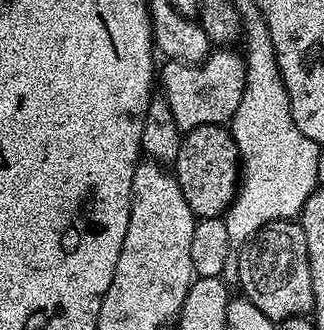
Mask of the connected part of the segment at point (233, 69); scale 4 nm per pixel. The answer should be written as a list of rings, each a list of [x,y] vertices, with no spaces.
[[[225,46],[220,50],[210,51],[209,56],[199,64],[180,64],[177,60],[165,60],[162,68],[160,65],[159,88],[167,106],[171,106],[171,115],[182,133],[186,134],[208,124],[228,125],[235,110],[239,110],[239,102],[245,89],[245,58],[240,51],[232,52],[233,50],[232,47]]]

